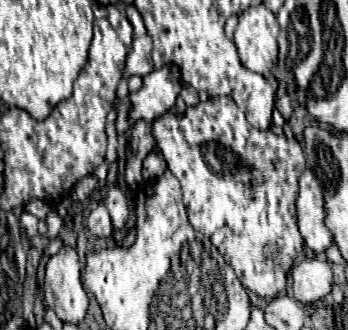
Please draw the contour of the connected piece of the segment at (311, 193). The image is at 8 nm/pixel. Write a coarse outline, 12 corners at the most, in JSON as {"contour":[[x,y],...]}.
{"contour":[[310,168],[300,176],[296,218],[316,254],[332,244],[322,188]]}

